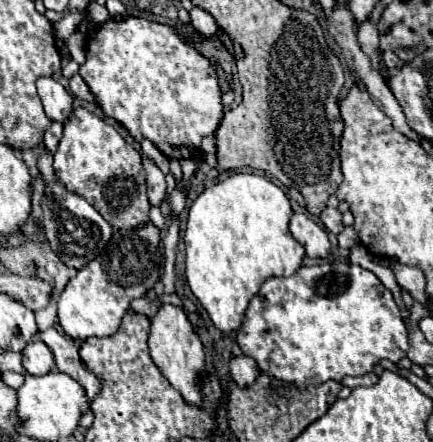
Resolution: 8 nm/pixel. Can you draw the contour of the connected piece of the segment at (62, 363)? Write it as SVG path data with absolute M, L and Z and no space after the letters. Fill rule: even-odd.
M51 327L51 329L43 331L43 333L37 333L37 335L33 337L33 341L43 341L43 343L47 343L49 349L53 351L53 355L55 355L57 369L63 371L63 373L67 373L67 375L71 375L73 379L77 379L77 381L85 387L87 397L89 397L91 401L97 397L97 393L101 391L101 381L99 381L97 375L93 375L93 373L89 373L89 369L85 369L85 365L83 365L79 353L77 353L79 347L75 347L75 343L73 343L71 339L63 337L61 333L57 333L57 331Z

